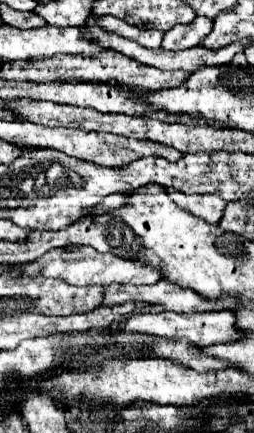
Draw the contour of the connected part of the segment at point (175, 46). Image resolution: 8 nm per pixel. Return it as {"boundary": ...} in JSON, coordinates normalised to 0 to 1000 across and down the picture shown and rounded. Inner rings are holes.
{"boundary":[[[772,37],[756,55],[732,60],[685,60],[646,79],[638,111],[646,115],[732,115],[795,97],[811,79],[835,69],[835,46],[811,37]]]}

